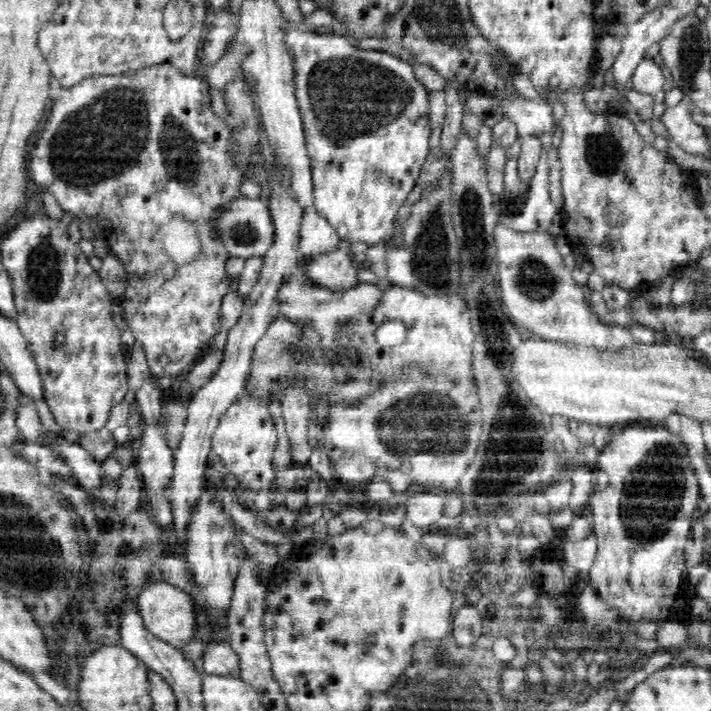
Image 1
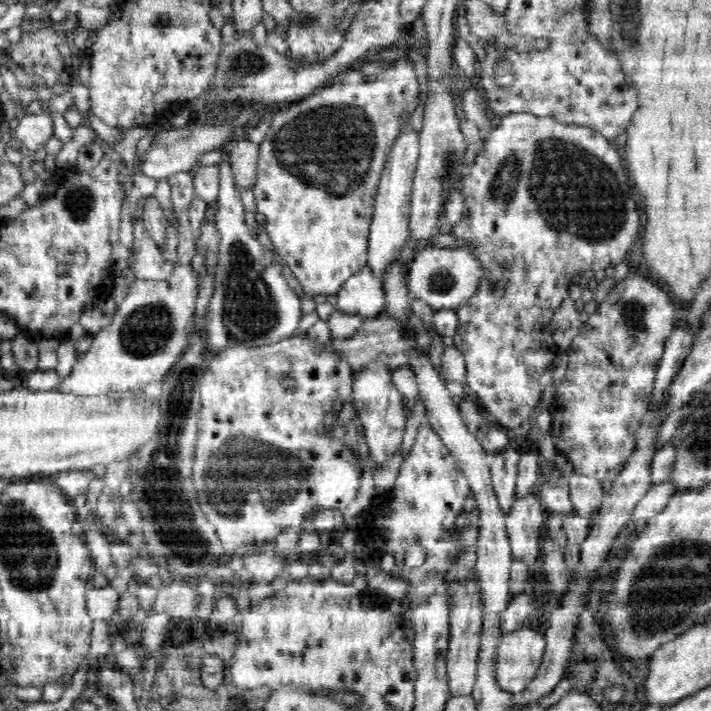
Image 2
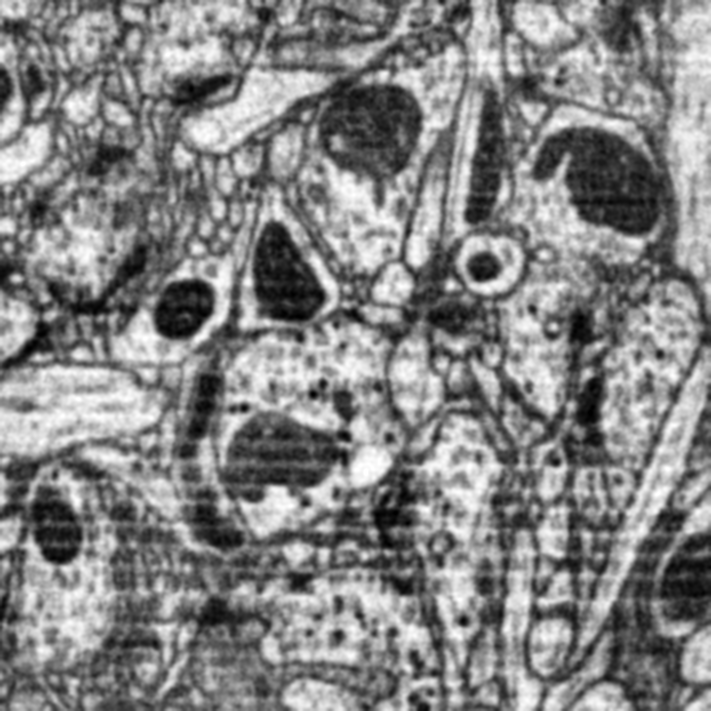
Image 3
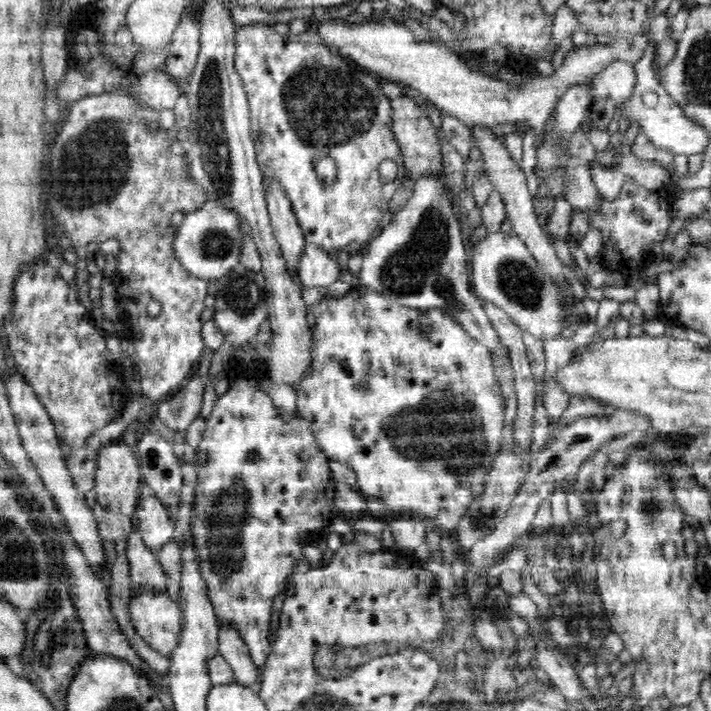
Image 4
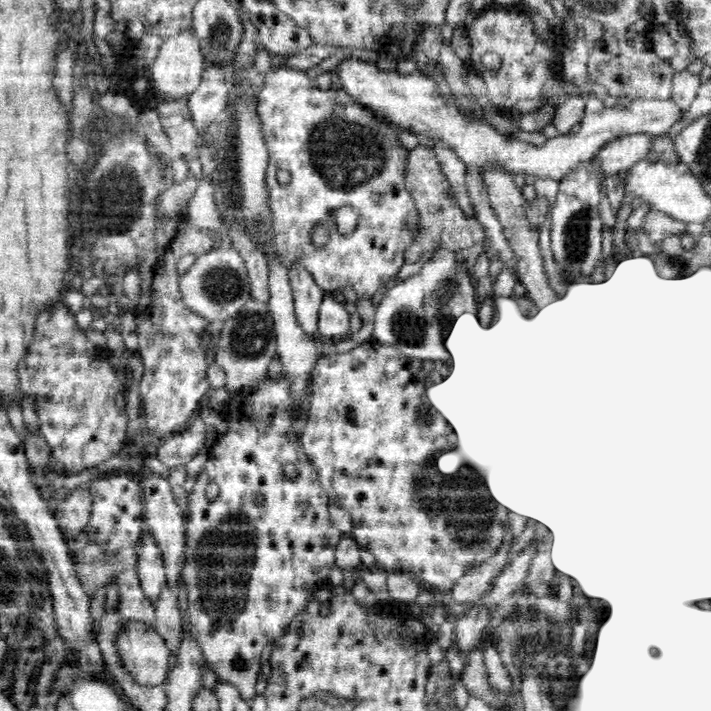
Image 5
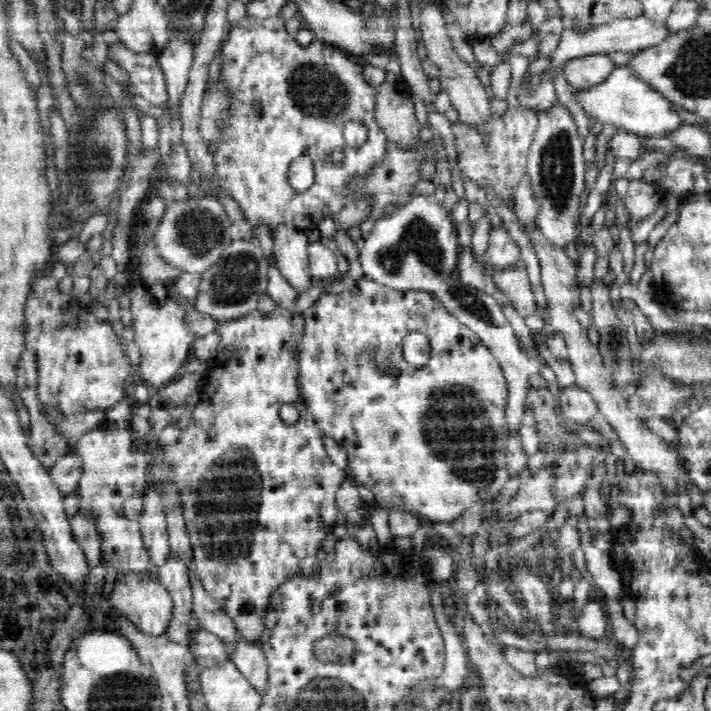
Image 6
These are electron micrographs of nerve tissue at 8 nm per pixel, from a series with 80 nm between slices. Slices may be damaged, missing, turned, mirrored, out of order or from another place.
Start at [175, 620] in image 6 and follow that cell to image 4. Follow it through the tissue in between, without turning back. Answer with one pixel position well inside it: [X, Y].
[170, 556]

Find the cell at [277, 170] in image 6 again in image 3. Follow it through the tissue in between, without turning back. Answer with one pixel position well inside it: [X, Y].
[367, 146]

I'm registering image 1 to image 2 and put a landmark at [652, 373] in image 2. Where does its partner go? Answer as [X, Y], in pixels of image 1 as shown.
[26, 325]

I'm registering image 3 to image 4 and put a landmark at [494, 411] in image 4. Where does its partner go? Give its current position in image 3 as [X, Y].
[214, 439]

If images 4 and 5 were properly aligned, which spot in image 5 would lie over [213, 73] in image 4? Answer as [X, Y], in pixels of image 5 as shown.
[238, 111]

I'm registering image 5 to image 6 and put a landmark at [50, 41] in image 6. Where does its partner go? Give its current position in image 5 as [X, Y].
[79, 86]

